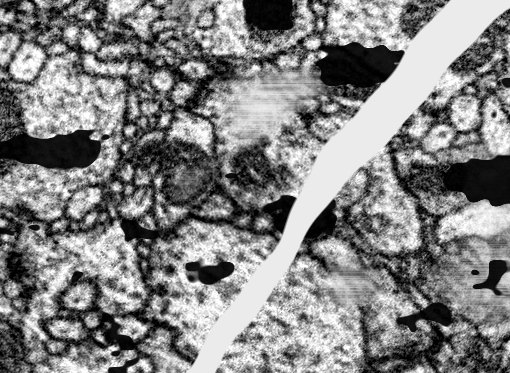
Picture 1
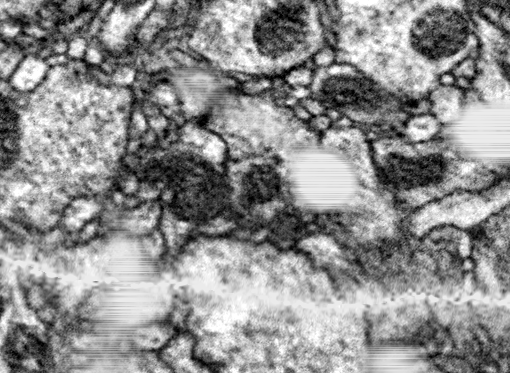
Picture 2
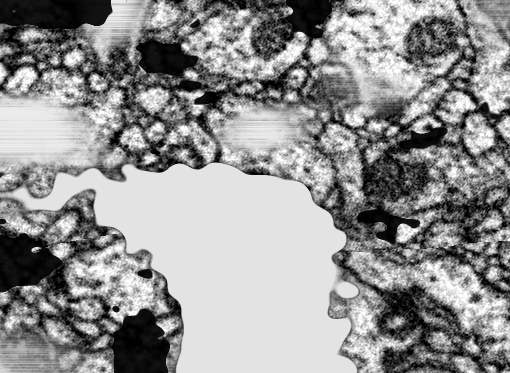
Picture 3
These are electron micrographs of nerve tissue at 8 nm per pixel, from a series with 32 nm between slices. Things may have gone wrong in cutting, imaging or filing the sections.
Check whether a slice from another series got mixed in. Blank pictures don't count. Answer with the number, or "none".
none

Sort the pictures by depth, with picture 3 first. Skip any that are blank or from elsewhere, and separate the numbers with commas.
3, 2, 1

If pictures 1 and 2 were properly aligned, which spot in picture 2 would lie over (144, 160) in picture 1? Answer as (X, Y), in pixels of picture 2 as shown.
(152, 174)

